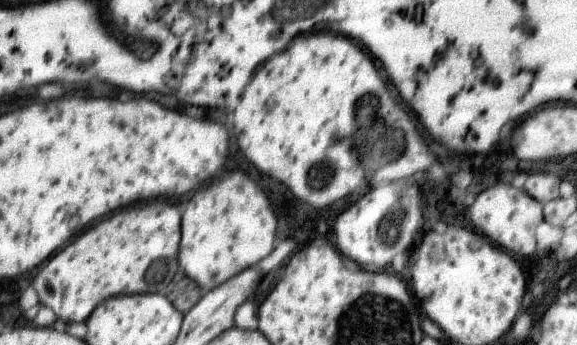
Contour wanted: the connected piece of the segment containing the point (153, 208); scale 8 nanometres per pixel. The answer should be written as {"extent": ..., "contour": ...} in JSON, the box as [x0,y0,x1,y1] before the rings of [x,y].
{"extent":[35,200,179,322],"contour":[[[153,200],[149,204],[133,204],[133,208],[125,208],[125,210],[117,212],[117,216],[109,216],[109,220],[101,220],[101,224],[97,224],[97,228],[89,228],[89,232],[83,232],[77,240],[73,240],[73,244],[69,244],[69,248],[63,248],[61,252],[57,252],[57,256],[53,256],[53,260],[49,260],[49,264],[43,264],[41,272],[35,278],[35,290],[39,292],[41,304],[45,304],[45,308],[51,308],[57,320],[61,320],[61,322],[83,322],[93,312],[93,308],[109,296],[151,294],[155,292],[164,295],[171,278],[177,272],[177,262],[175,262],[177,244],[179,244],[179,212],[173,204],[159,202],[159,200]]]}

